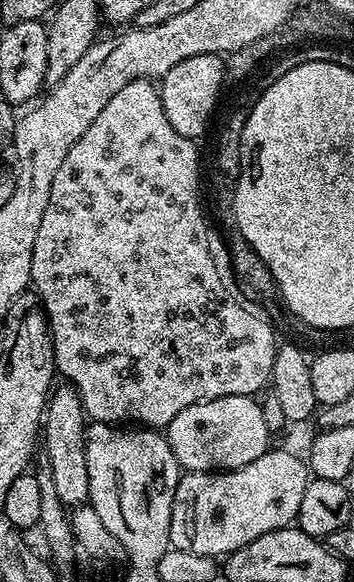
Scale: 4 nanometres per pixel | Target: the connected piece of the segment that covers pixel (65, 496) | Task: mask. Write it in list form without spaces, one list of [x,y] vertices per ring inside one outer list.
[[[70,385],[56,386],[52,390],[47,400],[47,410],[45,412],[45,422],[41,428],[42,434],[47,439],[47,451],[45,457],[51,466],[53,473],[53,486],[57,488],[57,497],[61,499],[64,507],[74,509],[84,506],[89,499],[89,469],[87,468],[87,429],[89,420],[83,411],[83,406],[79,400],[79,395],[75,388]]]

